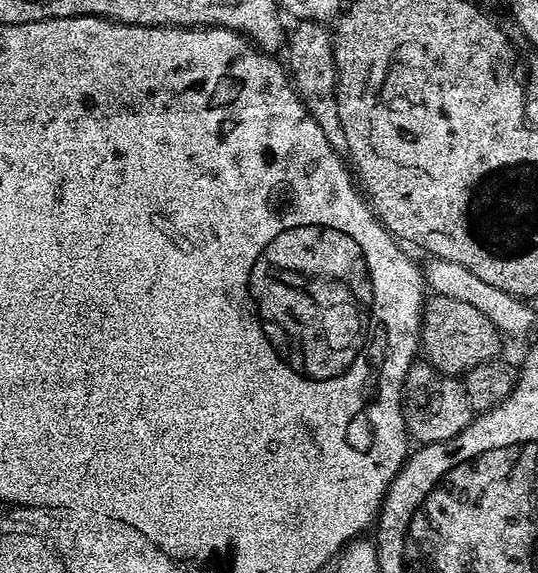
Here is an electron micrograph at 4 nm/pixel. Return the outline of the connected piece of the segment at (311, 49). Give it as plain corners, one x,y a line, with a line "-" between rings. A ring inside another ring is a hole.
298,21
295,29
289,34
286,43
288,59
286,65
293,81
293,86
299,93
300,102
308,111
313,121
322,129
323,136
329,142
330,147
341,157
349,153
346,133
343,132
341,118
338,114
336,95
337,69
333,55
333,43
331,32
321,22

